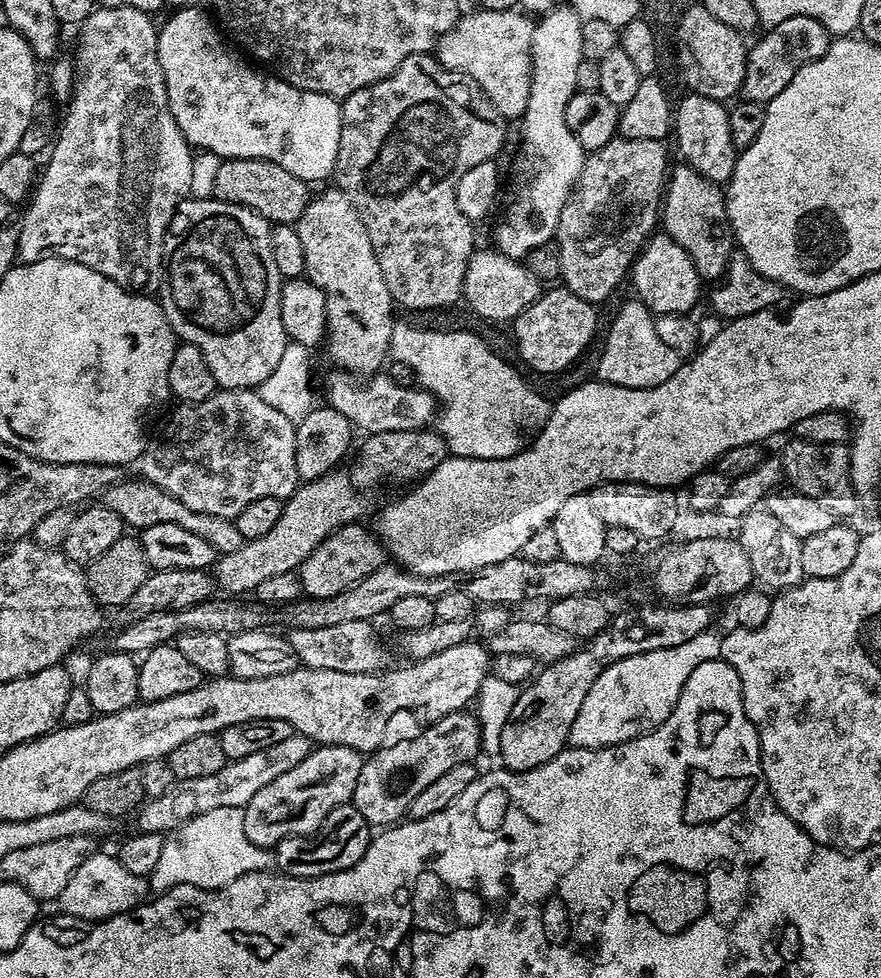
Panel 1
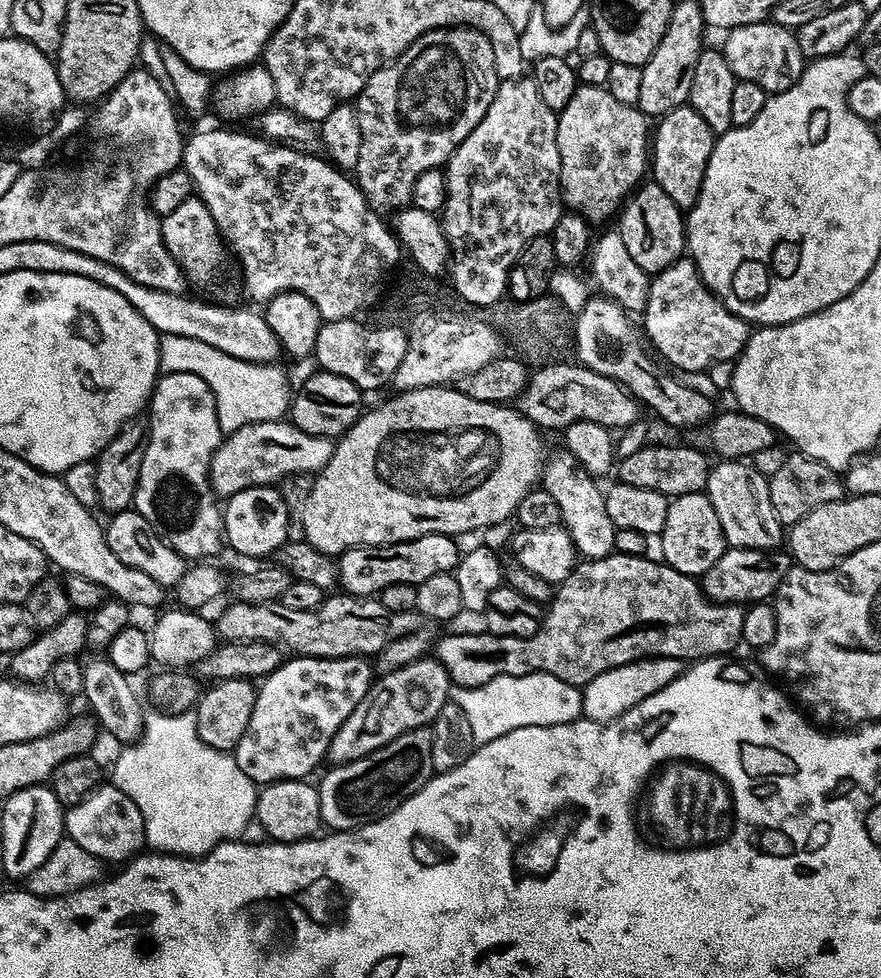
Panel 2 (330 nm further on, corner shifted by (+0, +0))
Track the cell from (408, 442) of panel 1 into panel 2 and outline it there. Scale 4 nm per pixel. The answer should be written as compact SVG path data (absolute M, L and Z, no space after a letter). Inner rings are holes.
M561 362L537 367L528 377L528 387L518 398L518 410L537 428L562 430L579 420L598 422L610 430L628 428L642 413L642 405L626 388L609 376L598 374L579 362Z

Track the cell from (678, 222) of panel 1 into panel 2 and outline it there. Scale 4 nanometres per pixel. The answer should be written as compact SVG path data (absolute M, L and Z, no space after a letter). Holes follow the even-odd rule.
M691 106L675 108L659 117L650 140L650 176L681 210L687 210L698 202L702 182L708 174L710 154L716 149L717 137L706 126L706 121Z

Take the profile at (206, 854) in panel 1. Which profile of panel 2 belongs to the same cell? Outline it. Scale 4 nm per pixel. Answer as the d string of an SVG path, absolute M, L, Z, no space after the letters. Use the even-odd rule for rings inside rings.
M156 710L144 717L144 732L140 735L139 740L135 744L129 744L119 749L120 753L116 756L116 765L112 768L111 783L115 784L118 790L122 790L122 794L126 794L126 798L130 798L130 802L134 802L138 806L138 810L142 810L142 822L144 823L144 839L149 849L163 852L170 856L204 856L210 850L214 850L214 846L225 844L227 840L235 840L243 837L244 831L248 828L248 823L253 823L256 815L256 794L257 785L253 784L250 778L246 778L246 774L242 774L242 770L238 770L238 762L232 752L223 752L222 750L214 750L214 746L206 746L206 742L202 742L198 738L198 726L196 725L195 715L191 711L186 712L166 712Z

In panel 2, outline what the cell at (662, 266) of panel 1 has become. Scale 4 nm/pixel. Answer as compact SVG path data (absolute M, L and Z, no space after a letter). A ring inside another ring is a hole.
M644 182L633 191L619 213L618 231L622 234L622 242L626 242L626 250L630 258L642 266L649 274L662 271L675 260L681 259L686 252L686 216L674 202L674 198L666 195L666 190L655 182Z

